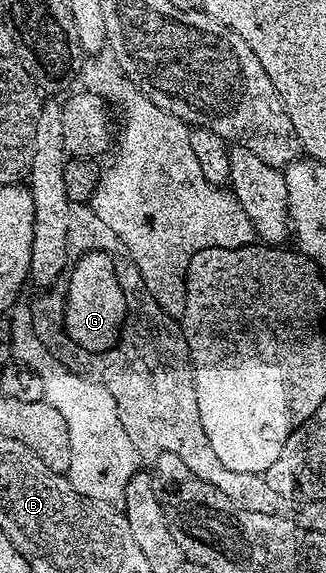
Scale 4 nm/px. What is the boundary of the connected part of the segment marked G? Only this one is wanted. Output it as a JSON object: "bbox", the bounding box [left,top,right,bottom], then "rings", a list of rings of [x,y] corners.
{"bbox":[61,252,129,353],"rings":[[[87,252],[70,269],[67,280],[67,301],[61,304],[65,335],[72,345],[87,352],[110,353],[115,347],[129,311],[129,299],[115,277],[115,264],[103,252]]]}

